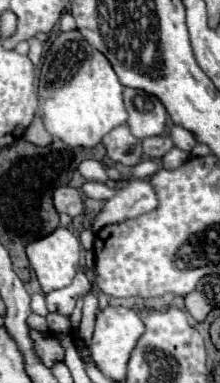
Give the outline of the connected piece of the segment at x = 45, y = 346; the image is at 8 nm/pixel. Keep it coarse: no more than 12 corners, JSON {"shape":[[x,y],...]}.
{"shape":[[32,331],[36,353],[48,367],[64,359],[56,335]]}

